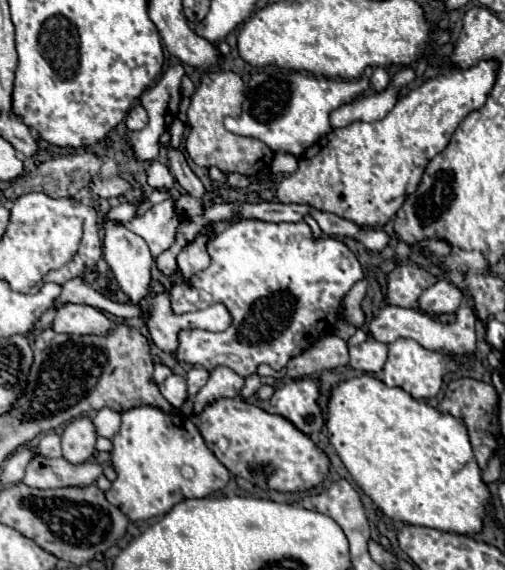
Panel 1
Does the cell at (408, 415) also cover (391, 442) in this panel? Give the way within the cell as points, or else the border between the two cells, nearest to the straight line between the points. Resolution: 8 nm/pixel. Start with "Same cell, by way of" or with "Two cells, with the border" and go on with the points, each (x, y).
Same cell, by way of (397, 429)

